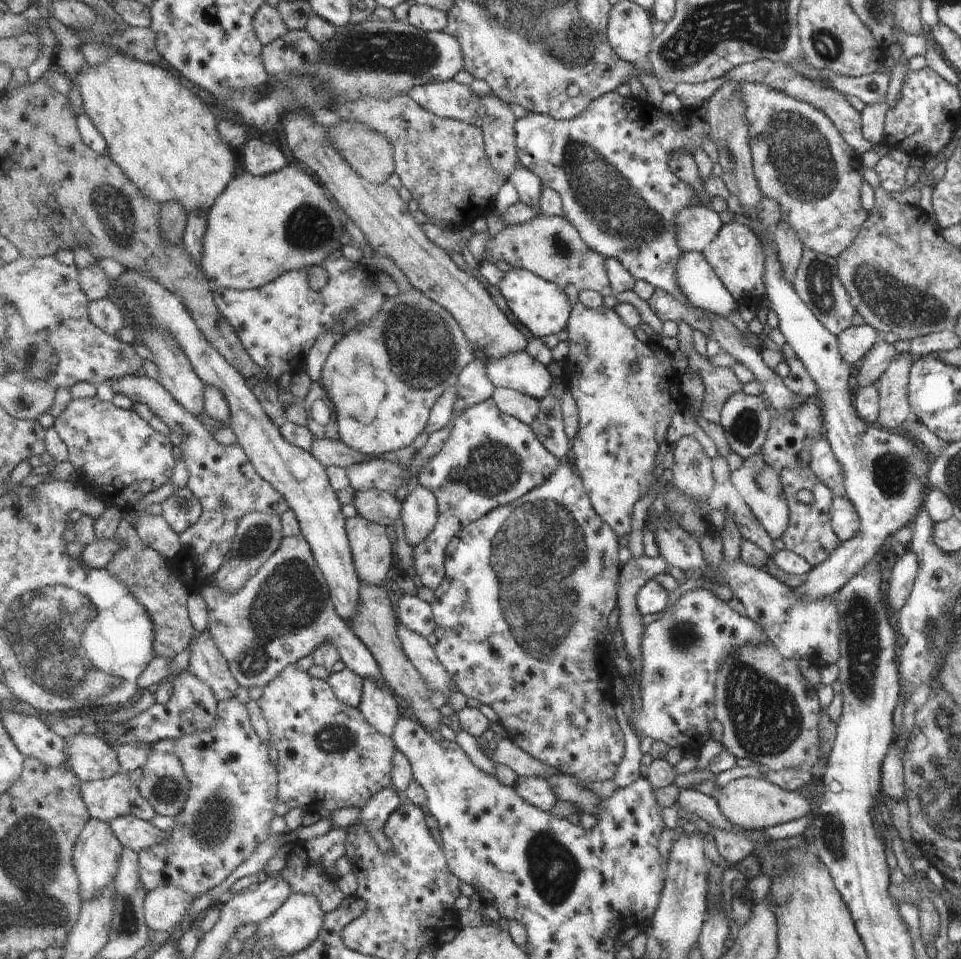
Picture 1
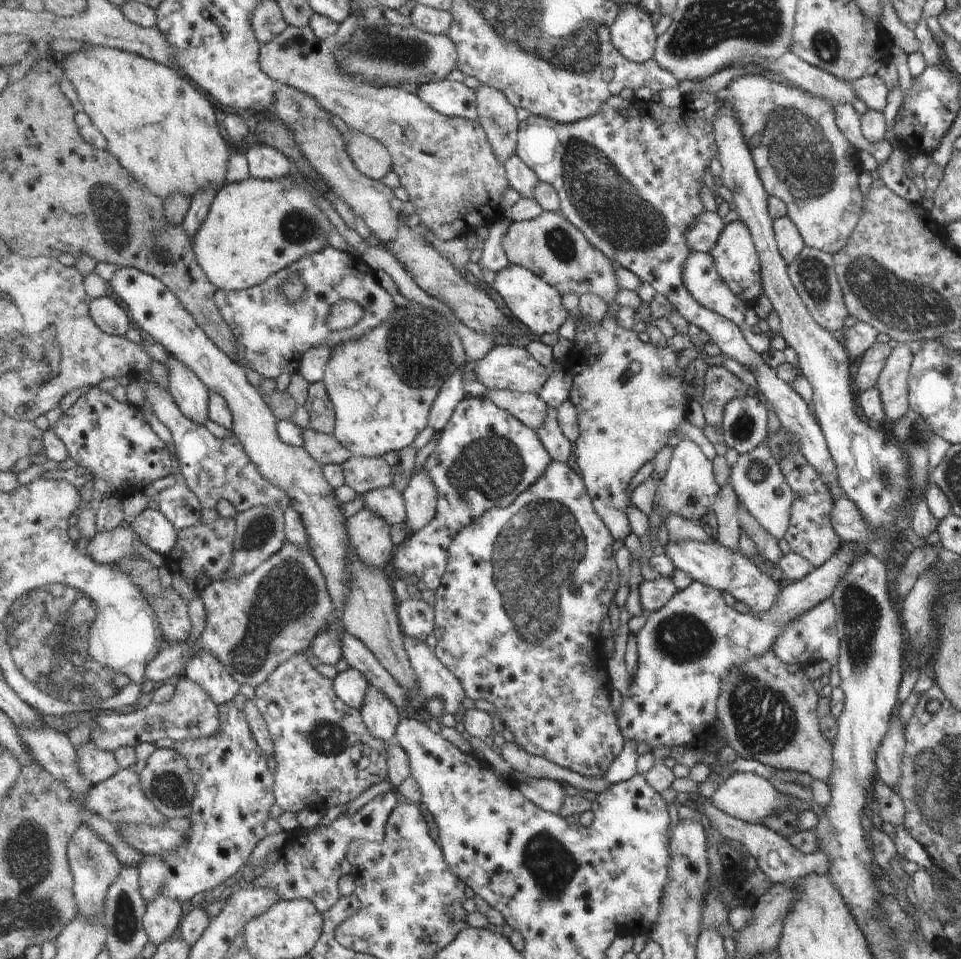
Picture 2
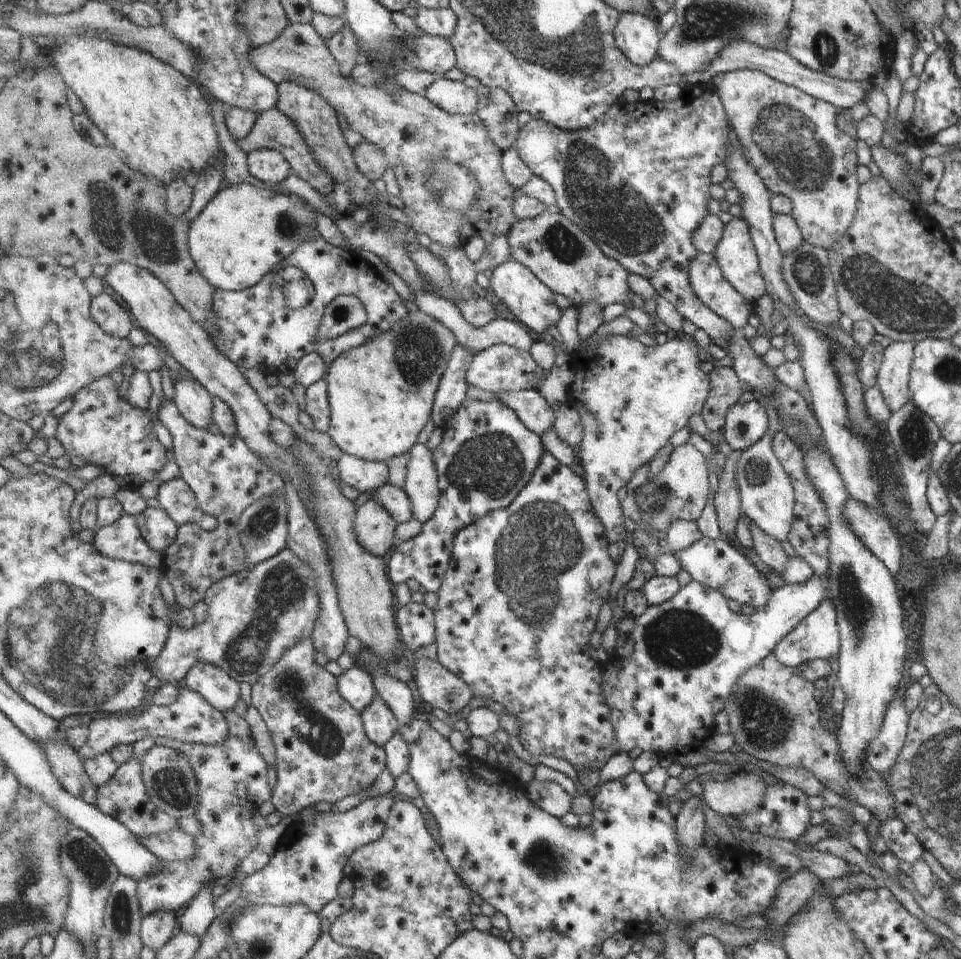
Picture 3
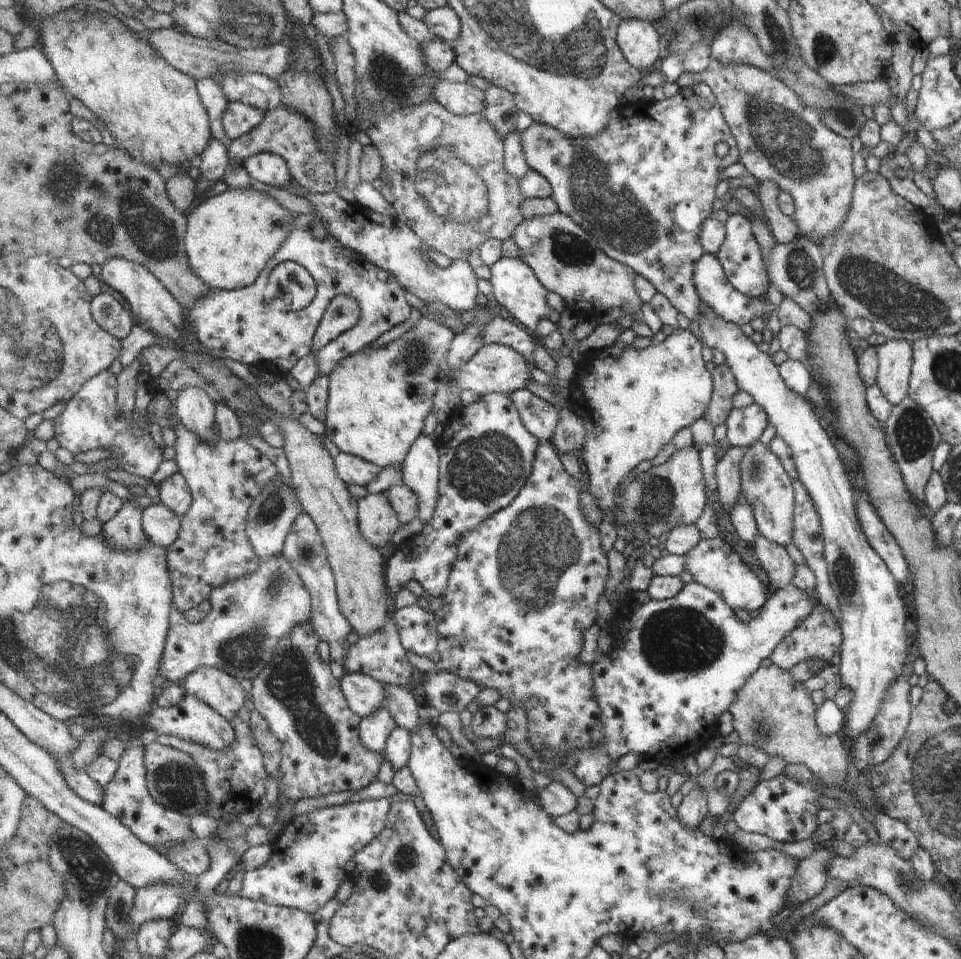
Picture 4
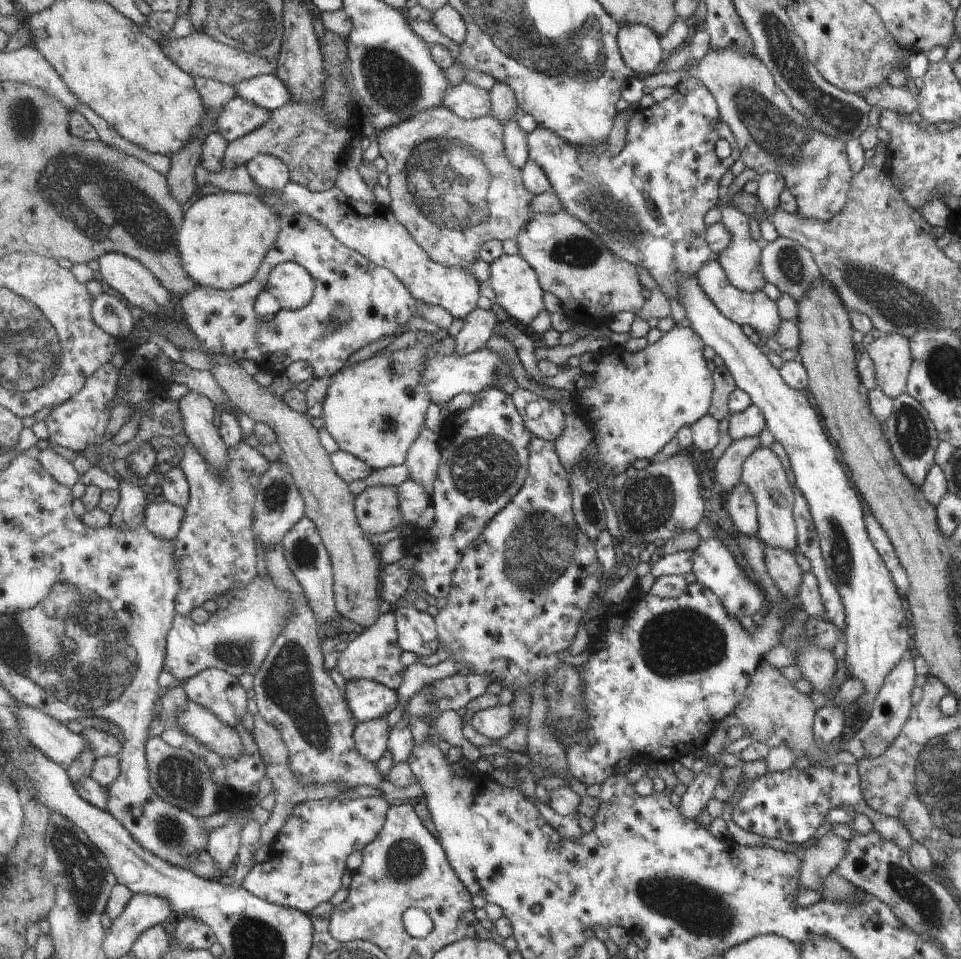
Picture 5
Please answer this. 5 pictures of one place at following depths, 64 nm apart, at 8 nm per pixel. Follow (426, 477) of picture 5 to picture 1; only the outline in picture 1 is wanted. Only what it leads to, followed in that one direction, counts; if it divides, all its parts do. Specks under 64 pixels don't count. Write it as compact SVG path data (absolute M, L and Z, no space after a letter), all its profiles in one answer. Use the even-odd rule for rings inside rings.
M418 486L403 501L400 516L408 544L413 548L425 542L438 524L438 498L428 488Z

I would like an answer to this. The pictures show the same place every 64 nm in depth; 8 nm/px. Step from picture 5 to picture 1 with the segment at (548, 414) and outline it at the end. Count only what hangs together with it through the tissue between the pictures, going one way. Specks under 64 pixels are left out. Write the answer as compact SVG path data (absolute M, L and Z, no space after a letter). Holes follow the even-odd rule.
M509 387L496 388L492 399L496 402L499 410L522 420L528 425L539 417L539 412L541 412L539 399Z

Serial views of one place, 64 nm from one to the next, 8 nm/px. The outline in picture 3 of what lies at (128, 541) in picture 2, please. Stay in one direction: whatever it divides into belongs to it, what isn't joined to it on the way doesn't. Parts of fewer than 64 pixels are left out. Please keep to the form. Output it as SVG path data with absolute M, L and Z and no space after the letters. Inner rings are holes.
M123 515L115 524L96 531L93 544L105 556L161 569L164 557L142 535L137 518Z

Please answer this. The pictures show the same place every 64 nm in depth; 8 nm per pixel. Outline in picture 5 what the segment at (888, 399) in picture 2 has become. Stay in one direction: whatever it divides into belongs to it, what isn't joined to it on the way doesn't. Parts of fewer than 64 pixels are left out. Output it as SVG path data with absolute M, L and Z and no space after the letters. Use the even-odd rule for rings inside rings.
M880 335L865 352L874 364L876 388L893 402L906 392L906 376L912 363L908 340L899 335Z

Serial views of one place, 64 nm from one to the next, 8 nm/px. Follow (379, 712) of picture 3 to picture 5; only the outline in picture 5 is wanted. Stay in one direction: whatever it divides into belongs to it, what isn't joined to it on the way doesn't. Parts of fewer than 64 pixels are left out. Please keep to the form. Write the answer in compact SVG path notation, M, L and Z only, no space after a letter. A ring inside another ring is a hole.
M387 717L360 721L354 732L354 739L360 753L376 764L388 750L390 732Z

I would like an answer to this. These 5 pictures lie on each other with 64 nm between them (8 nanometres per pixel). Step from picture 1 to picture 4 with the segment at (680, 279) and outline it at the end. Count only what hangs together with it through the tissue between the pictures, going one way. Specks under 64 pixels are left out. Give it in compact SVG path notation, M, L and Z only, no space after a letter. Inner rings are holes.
M703 253L701 257L695 261L693 270L693 285L694 290L698 293L698 298L706 304L716 315L724 321L733 323L738 327L741 324L747 324L753 318L761 318L766 316L767 319L773 312L773 305L770 302L762 302L762 297L747 298L747 295L742 295L731 287L731 284L723 275L721 266L715 258L715 255Z

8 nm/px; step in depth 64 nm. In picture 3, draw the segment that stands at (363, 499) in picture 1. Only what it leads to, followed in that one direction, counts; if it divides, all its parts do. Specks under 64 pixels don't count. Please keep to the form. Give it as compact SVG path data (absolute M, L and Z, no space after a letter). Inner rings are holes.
M391 484L383 485L373 491L371 498L384 510L388 510L398 523L409 522L411 518L414 518L412 502L404 488Z

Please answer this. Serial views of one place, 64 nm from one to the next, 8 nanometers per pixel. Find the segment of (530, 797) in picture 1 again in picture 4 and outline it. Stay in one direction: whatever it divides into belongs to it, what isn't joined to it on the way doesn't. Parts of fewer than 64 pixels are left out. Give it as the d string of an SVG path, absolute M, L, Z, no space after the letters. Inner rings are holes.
M558 781L549 782L546 787L541 789L535 788L531 796L552 817L573 812L579 802L578 797L565 784Z

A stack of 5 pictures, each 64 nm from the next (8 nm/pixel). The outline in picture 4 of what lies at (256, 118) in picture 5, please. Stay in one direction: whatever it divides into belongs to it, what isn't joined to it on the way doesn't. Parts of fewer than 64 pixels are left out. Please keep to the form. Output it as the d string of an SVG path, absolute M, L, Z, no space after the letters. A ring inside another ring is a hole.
M230 103L222 121L227 134L235 140L250 133L264 116L265 112L258 108L243 103Z

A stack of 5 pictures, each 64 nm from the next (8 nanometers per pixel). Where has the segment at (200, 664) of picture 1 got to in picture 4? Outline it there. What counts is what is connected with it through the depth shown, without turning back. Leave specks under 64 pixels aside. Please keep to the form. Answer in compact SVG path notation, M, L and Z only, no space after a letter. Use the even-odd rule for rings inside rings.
M205 666L191 673L182 684L187 693L203 699L227 720L237 716L247 701L239 681L215 667Z

